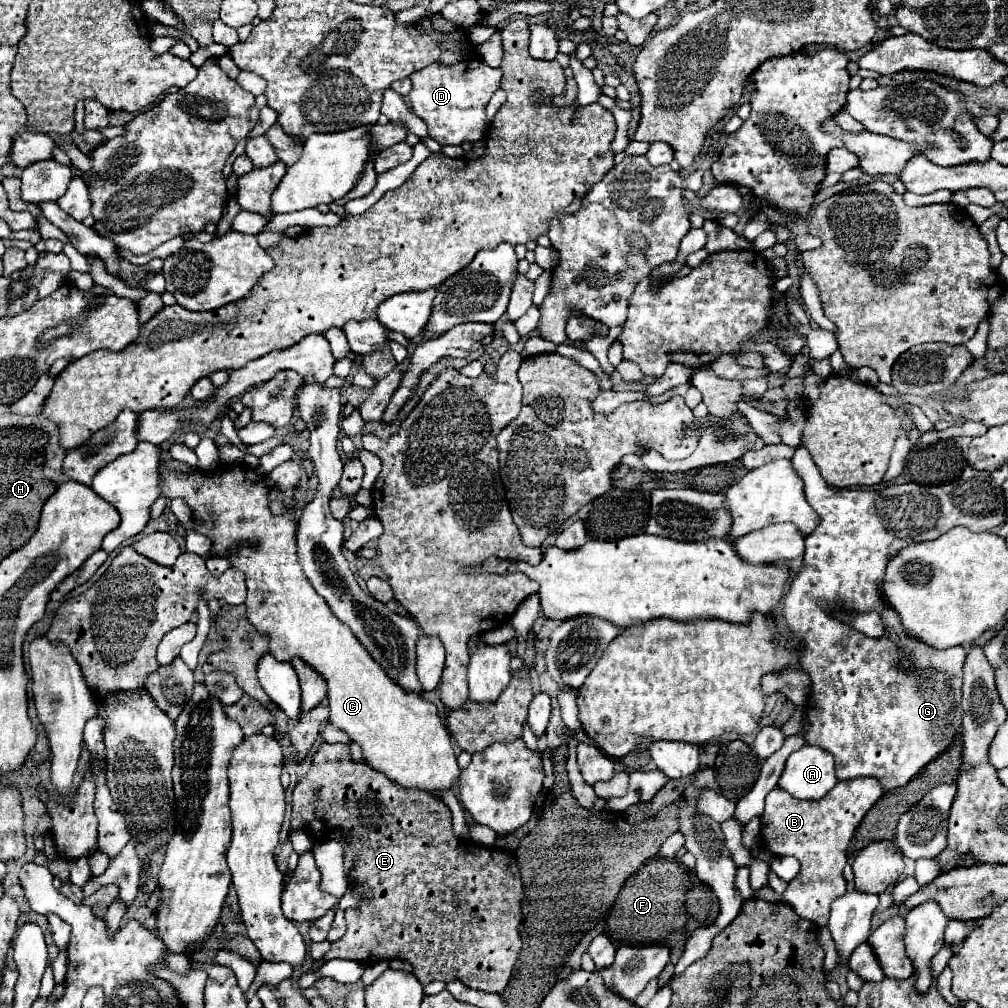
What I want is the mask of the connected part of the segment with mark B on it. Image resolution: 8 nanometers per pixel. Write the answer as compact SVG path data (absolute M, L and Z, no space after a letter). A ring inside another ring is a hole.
M852 778L838 782L822 800L798 800L786 790L774 788L766 796L762 814L762 836L766 850L774 856L794 856L800 862L800 872L788 882L782 900L790 904L798 916L826 926L830 904L846 892L842 870L846 866L846 848L864 814L884 794L874 778Z

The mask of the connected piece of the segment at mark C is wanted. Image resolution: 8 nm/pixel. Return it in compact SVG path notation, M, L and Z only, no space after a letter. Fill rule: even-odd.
M176 460L160 462L160 494L168 500L182 498L192 514L192 528L198 534L204 534L212 540L212 556L228 558L234 568L244 572L246 576L246 618L258 630L258 634L268 638L270 654L280 662L290 662L294 658L302 658L310 664L328 684L328 708L330 708L330 724L344 730L350 740L360 744L364 760L370 768L386 774L400 788L416 788L426 792L444 792L458 786L460 766L454 754L454 740L448 728L442 724L438 716L438 708L418 696L416 692L404 690L396 684L386 672L382 672L380 664L362 648L358 638L342 624L328 608L328 604L316 594L310 586L296 556L296 532L298 520L294 518L296 508L296 490L300 482L300 464L280 464L270 474L258 474L252 466L242 462L224 464L214 472L196 472L192 466ZM278 494L284 512L274 516L270 510L270 496Z

